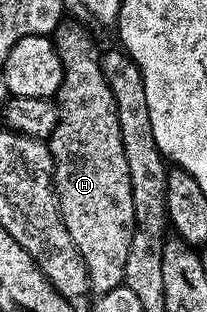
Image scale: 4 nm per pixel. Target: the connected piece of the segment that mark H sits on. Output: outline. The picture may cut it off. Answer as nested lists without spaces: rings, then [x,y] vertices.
[[[65,19],[53,30],[51,40],[54,47],[57,49],[59,59],[63,63],[63,79],[61,80],[61,86],[55,98],[57,103],[57,122],[55,123],[55,131],[47,138],[47,144],[53,156],[53,192],[57,194],[57,206],[61,212],[63,223],[67,227],[67,231],[71,235],[75,247],[81,252],[81,258],[89,272],[89,284],[92,292],[100,295],[111,291],[115,287],[119,287],[123,283],[127,253],[131,248],[132,233],[136,223],[135,204],[132,203],[131,172],[128,170],[127,157],[124,155],[123,135],[120,134],[116,99],[112,94],[111,87],[107,83],[107,79],[104,78],[104,73],[101,70],[99,48],[97,49],[96,43],[93,42],[92,35],[89,34],[83,26],[76,25],[75,22]]]

